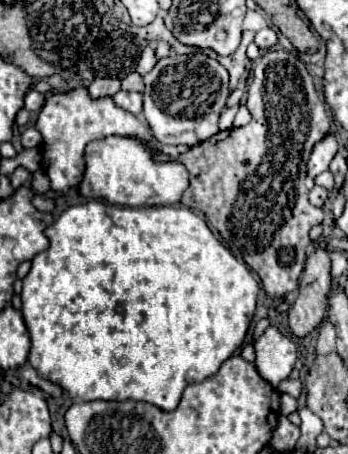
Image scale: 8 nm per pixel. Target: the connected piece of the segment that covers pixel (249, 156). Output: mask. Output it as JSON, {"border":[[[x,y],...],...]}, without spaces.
{"border":[[[268,50],[260,56],[252,70],[246,106],[252,114],[252,120],[246,126],[218,132],[196,148],[190,148],[186,154],[170,160],[182,162],[190,172],[190,186],[180,200],[182,206],[204,212],[208,224],[220,232],[228,248],[234,250],[234,256],[242,258],[254,272],[258,272],[266,296],[272,300],[284,300],[298,288],[306,248],[312,242],[308,238],[308,230],[320,224],[324,216],[322,208],[308,202],[308,188],[304,186],[304,180],[314,144],[330,130],[330,116],[314,88],[314,80],[308,74],[306,64],[284,50]]]}

